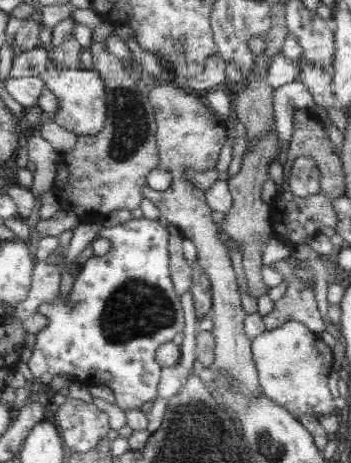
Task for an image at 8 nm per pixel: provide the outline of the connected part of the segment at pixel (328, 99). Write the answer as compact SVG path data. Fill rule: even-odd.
M311 64L309 70L299 71L297 81L308 90L312 96L313 106L320 108L332 108L334 106L333 91L331 90L332 72L321 68L317 64Z

